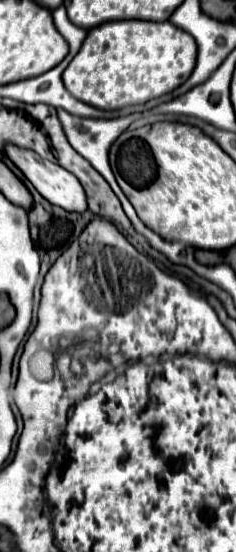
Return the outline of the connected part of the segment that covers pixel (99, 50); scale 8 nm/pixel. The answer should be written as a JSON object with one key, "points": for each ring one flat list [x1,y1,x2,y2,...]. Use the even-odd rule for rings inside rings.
{"points":[[113,21,89,29,81,51,63,73,63,83,79,101,115,111,147,103,177,89,195,69,195,57,197,45,193,37,169,21]]}

